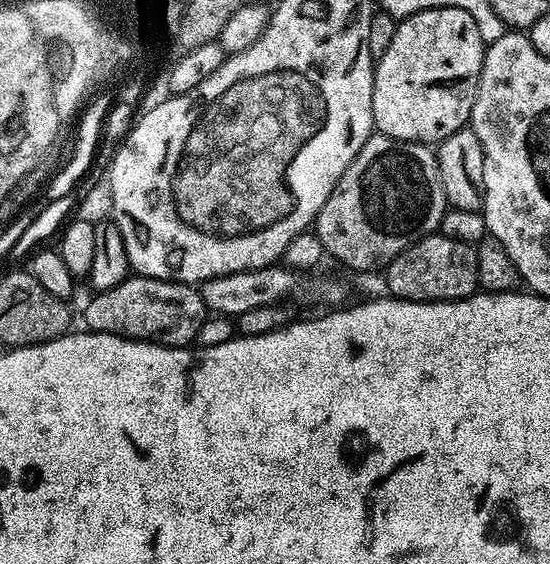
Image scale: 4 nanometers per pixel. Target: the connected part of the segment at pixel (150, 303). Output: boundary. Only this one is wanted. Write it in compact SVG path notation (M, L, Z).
M130 276L124 278L115 288L92 295L94 298L85 306L85 322L95 334L113 334L119 340L133 338L135 342L155 342L161 348L185 348L201 330L205 322L207 307L201 299L200 289L188 282L168 282L158 278Z

